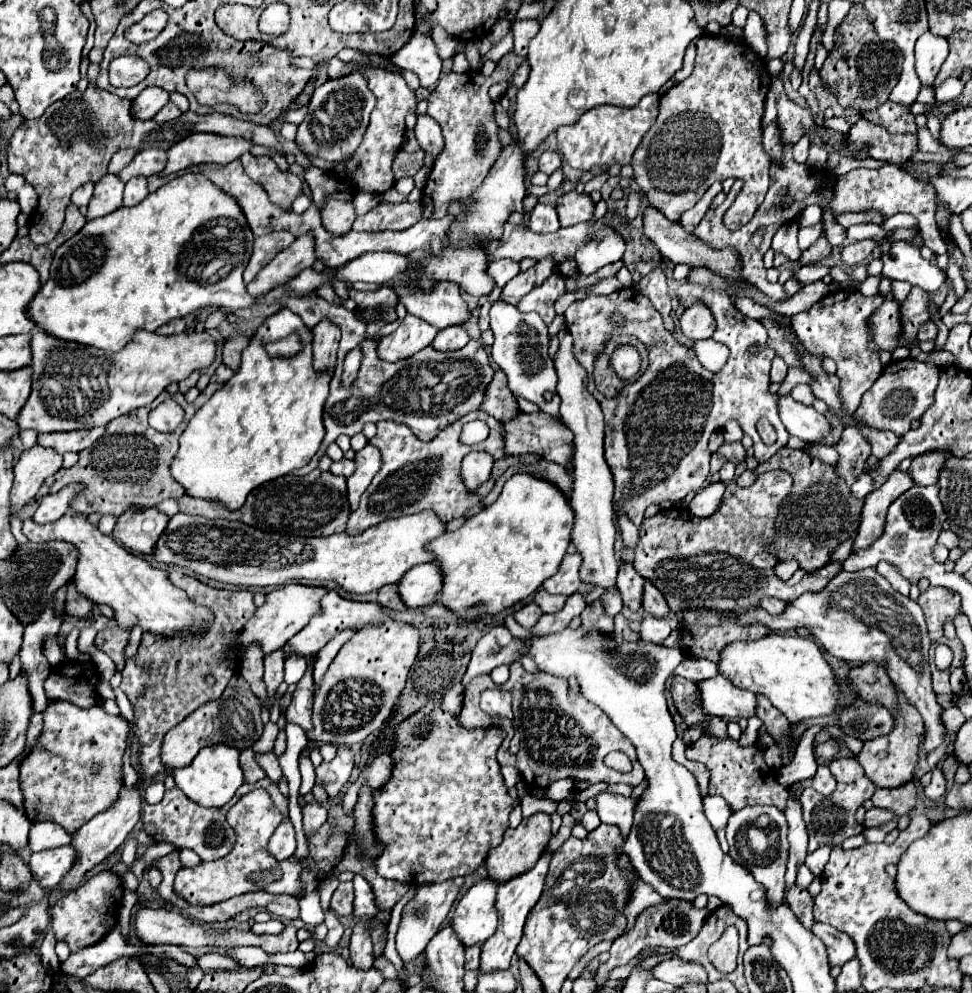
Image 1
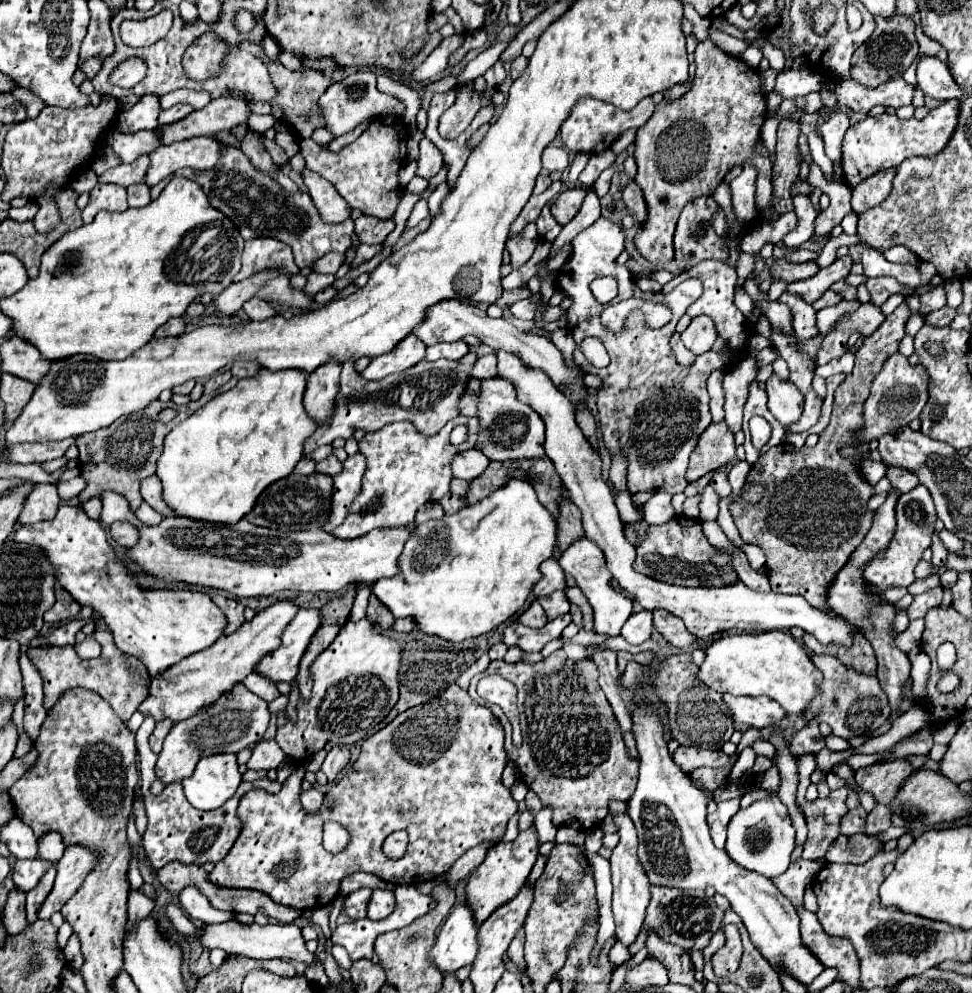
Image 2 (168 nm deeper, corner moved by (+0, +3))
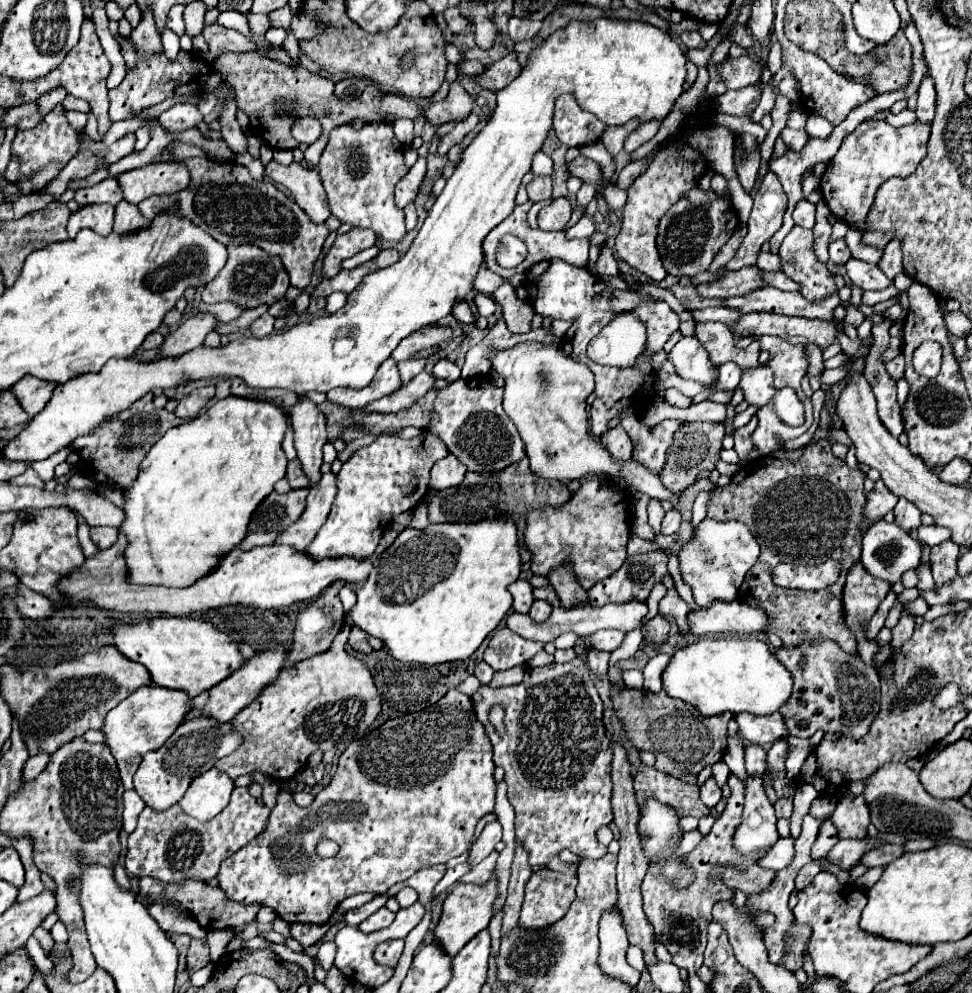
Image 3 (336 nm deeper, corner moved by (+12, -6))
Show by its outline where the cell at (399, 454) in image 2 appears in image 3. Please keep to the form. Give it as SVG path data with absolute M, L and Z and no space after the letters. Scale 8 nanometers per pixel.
M430 430L410 440L382 434L370 446L358 448L338 472L338 496L332 512L306 552L314 558L372 556L388 524L398 514L412 510L426 496L432 464L448 454L442 438Z

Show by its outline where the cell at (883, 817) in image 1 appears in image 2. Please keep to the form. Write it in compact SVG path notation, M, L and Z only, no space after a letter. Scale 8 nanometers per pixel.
M856 807L854 811L848 811L844 819L840 821L840 833L842 835L856 835L864 831L866 823L866 811L862 807Z

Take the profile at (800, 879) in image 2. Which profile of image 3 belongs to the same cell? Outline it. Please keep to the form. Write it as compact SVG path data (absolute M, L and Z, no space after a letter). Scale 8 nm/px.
M752 866L748 872L738 872L736 868L714 868L712 876L722 878L730 888L742 890L744 894L760 894L772 884L776 870L760 870L758 866Z

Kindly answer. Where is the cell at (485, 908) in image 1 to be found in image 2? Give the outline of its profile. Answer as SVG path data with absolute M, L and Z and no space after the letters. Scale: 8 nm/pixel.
M468 905L454 907L448 919L442 923L436 943L430 949L430 965L434 965L442 975L456 973L460 967L470 965L476 957L476 935L478 925L472 909Z

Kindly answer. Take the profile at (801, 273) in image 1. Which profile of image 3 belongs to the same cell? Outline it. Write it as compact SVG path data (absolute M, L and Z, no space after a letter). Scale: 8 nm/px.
M892 284L888 288L881 291L865 291L862 295L862 303L869 306L874 306L877 303L887 301L891 298L899 298L902 291L899 291Z

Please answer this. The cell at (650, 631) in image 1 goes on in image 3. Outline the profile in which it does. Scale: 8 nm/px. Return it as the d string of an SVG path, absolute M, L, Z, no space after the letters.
M600 630L600 632L594 632L594 634L586 636L584 644L606 650L606 652L612 652L624 642L624 638L626 638L626 634L620 632L620 630Z

